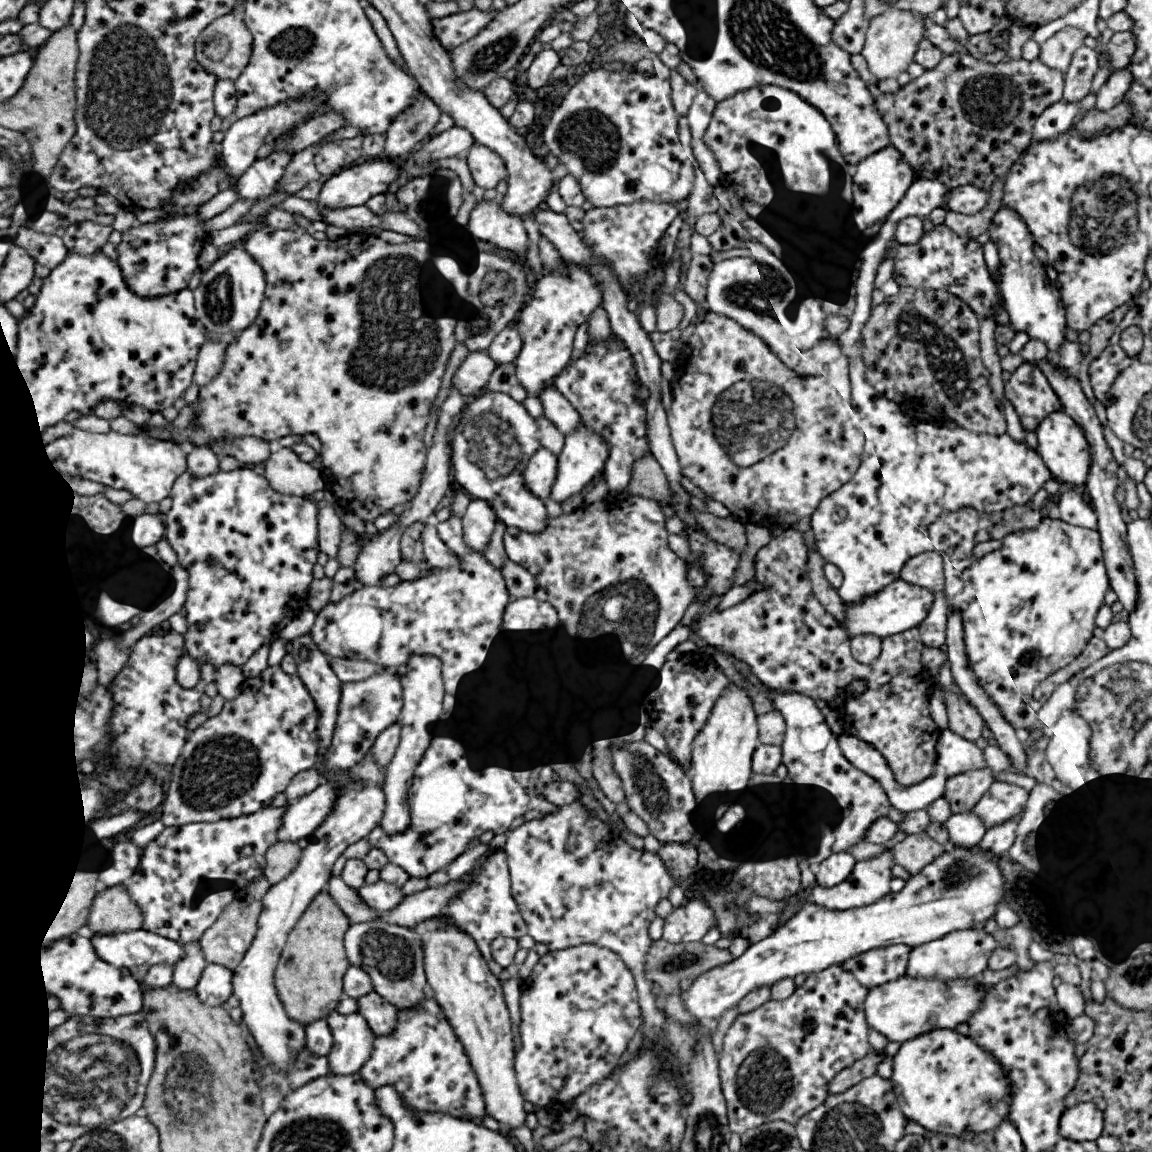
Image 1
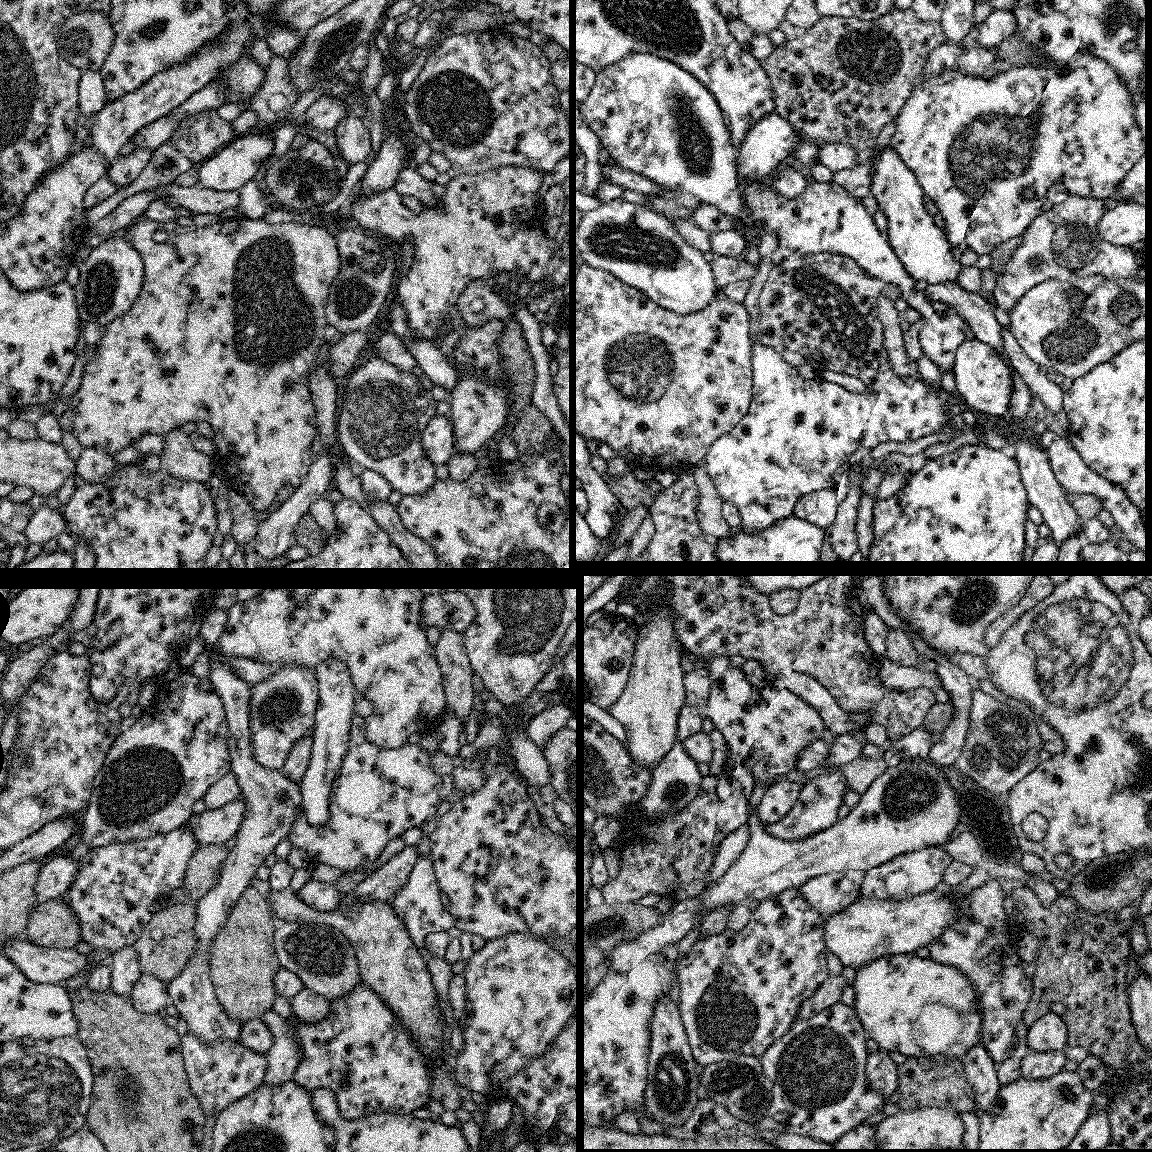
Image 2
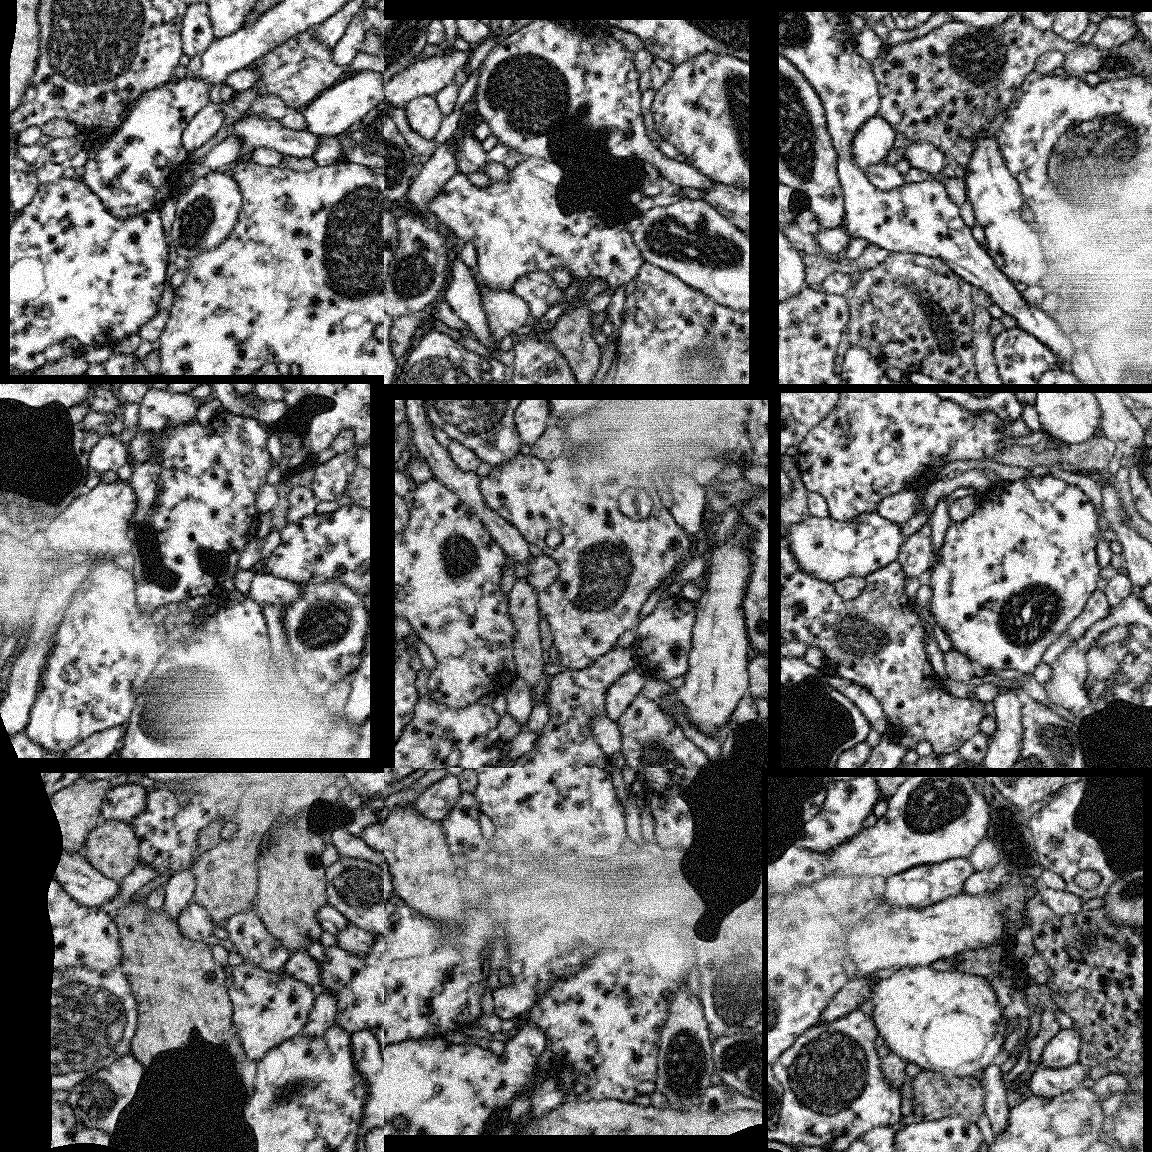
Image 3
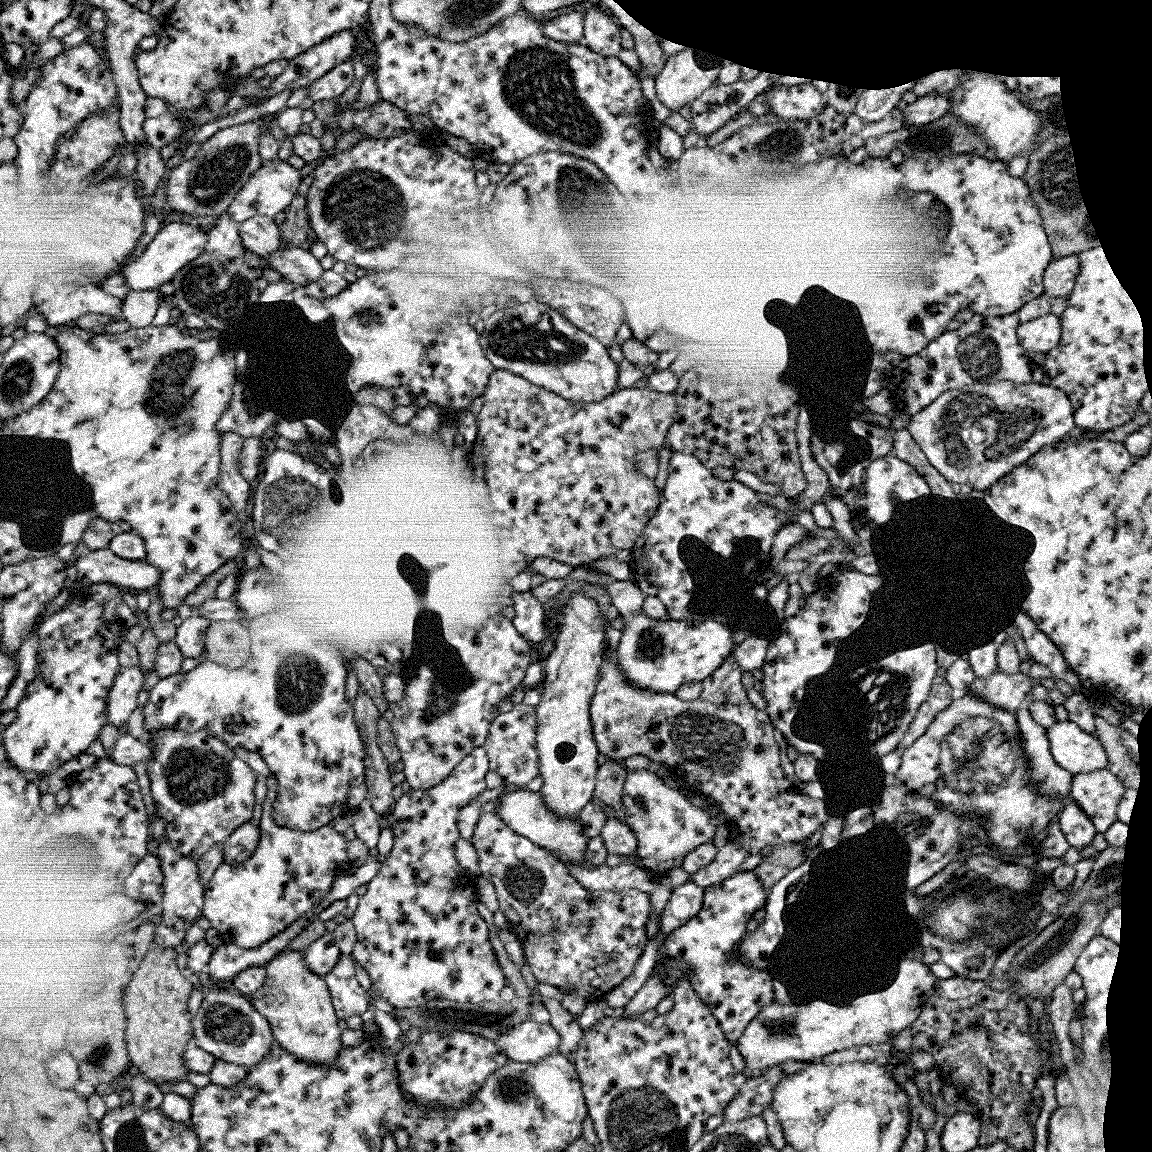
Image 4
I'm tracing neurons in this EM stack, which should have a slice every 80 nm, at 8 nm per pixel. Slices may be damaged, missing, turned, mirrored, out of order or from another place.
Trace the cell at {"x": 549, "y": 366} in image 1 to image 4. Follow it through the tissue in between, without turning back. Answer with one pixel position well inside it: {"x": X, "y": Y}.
{"x": 397, "y": 329}

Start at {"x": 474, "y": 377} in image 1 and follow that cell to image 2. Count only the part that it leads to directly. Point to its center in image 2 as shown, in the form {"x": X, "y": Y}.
{"x": 342, "y": 354}

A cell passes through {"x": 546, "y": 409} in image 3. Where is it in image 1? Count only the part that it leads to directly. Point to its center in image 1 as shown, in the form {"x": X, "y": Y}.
{"x": 539, "y": 474}

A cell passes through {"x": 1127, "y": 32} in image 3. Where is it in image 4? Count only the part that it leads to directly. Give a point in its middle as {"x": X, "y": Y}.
{"x": 927, "y": 108}

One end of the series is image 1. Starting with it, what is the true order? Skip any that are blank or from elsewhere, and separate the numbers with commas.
1, 2, 3, 4

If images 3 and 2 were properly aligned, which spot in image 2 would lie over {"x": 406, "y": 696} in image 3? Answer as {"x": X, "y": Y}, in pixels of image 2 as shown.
{"x": 338, "y": 743}

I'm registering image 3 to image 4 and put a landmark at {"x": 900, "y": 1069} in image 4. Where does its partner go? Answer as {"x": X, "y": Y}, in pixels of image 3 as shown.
{"x": 1010, "y": 979}

